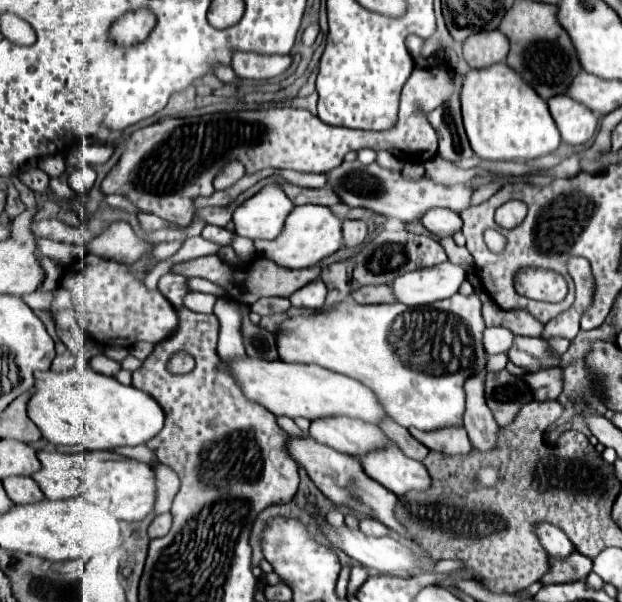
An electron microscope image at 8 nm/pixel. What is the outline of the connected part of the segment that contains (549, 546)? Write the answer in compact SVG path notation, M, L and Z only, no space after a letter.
M546 522L538 524L536 534L538 534L538 540L542 542L544 550L552 558L566 558L566 556L570 556L570 552L574 551L574 546L566 534L554 524L546 524Z

